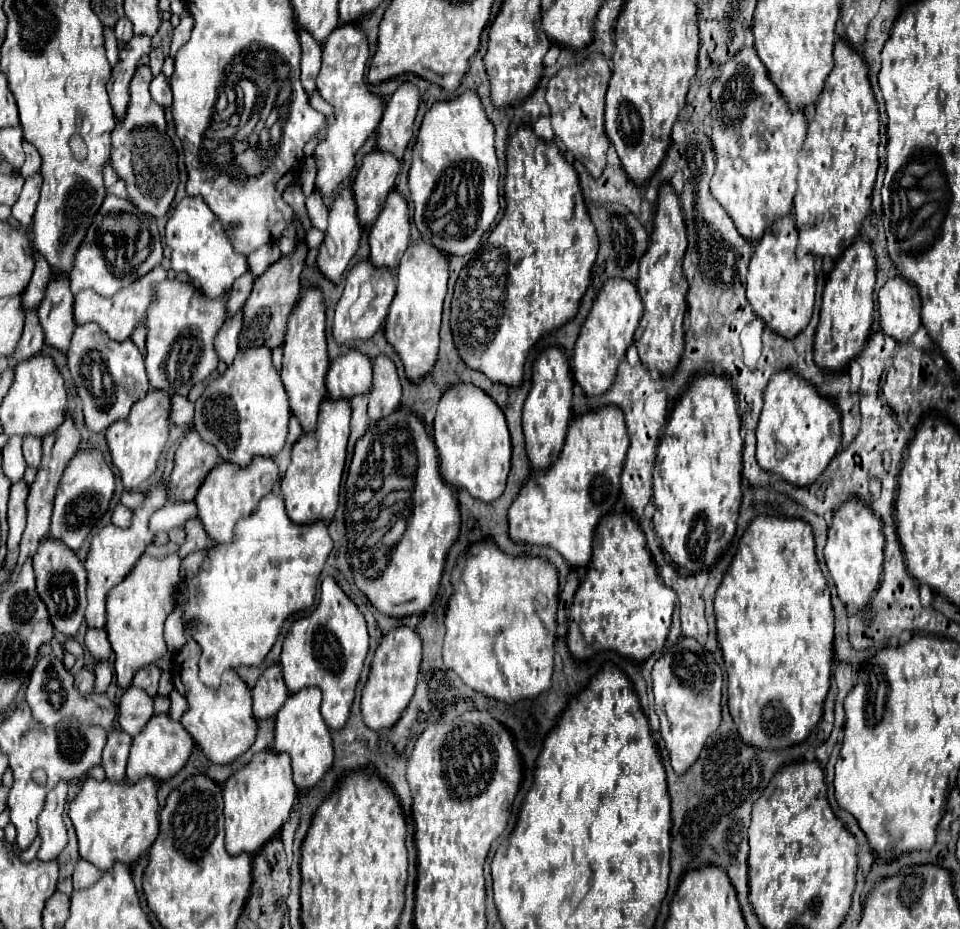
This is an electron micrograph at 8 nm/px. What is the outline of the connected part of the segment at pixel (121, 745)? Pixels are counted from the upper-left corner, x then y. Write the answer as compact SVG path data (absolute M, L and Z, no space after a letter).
M113 730L113 734L107 738L107 744L103 750L103 762L101 762L109 780L121 780L125 776L129 748L131 748L131 736L125 732Z

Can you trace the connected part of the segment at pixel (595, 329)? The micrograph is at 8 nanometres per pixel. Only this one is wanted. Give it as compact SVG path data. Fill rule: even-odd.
M609 278L609 282L605 282L605 286L597 292L573 348L573 376L587 396L603 394L613 384L617 366L633 342L641 314L643 302L633 282L623 278Z

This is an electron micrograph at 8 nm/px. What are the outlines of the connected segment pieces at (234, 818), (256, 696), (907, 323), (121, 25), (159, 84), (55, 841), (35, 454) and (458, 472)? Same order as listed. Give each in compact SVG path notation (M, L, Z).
M263 750L255 754L247 766L243 766L223 784L227 852L255 854L269 838L277 836L277 832L291 814L295 798L297 798L297 786L293 782L289 754L281 754L275 750Z
M271 664L263 670L253 686L253 714L257 720L271 718L283 706L289 690L283 682L279 664Z
M903 276L889 278L879 292L881 330L897 342L907 342L921 326L921 298Z
M123 16L123 18L117 22L117 26L115 26L115 38L117 38L117 42L119 42L119 44L123 44L123 42L127 42L131 36L133 36L131 22Z
M157 74L153 78L153 82L151 82L151 98L163 108L171 106L171 100L173 100L171 98L171 86L169 86L169 82L167 82L167 78L163 74Z
M61 780L49 794L43 806L43 812L39 814L39 838L41 838L41 848L37 858L41 860L55 860L61 850L67 844L67 832L63 824L63 808L67 800L67 788L69 782Z
M39 436L23 438L23 456L25 456L27 466L39 466L39 460L41 460L41 438Z
M455 384L445 390L433 422L433 440L439 450L439 470L447 484L465 488L485 504L505 490L511 462L511 438L501 408L477 386Z

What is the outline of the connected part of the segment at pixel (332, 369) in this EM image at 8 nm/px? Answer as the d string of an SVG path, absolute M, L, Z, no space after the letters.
M349 350L347 354L335 358L329 366L327 378L329 398L353 398L357 394L369 392L371 388L371 358L359 350Z

